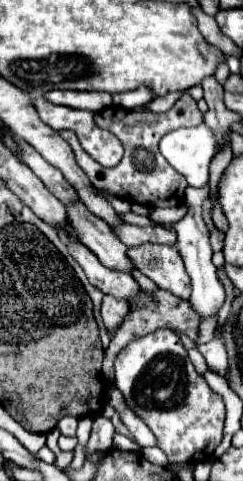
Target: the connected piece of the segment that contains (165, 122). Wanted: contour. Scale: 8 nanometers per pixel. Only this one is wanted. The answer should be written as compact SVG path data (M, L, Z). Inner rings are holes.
M184 92L176 104L168 110L168 112L152 112L148 108L136 112L136 110L126 110L126 108L118 108L118 106L110 106L106 110L100 110L98 114L94 114L94 122L100 126L100 128L106 128L110 130L114 136L120 138L120 142L124 144L124 156L122 160L118 162L118 166L114 168L104 168L100 166L98 162L94 162L94 158L90 158L74 132L70 130L62 130L60 136L72 146L74 154L76 154L76 162L78 166L88 174L90 182L98 188L98 190L104 190L112 196L118 196L118 198L124 198L124 186L130 190L130 200L134 202L142 202L142 204L150 204L150 206L160 206L160 208L166 208L166 206L178 206L184 202L184 190L186 190L186 178L176 172L172 166L166 164L166 158L160 154L158 150L158 142L164 134L176 130L176 128L184 128L184 126L198 126L202 124L202 112L198 110L196 106L196 100Z

